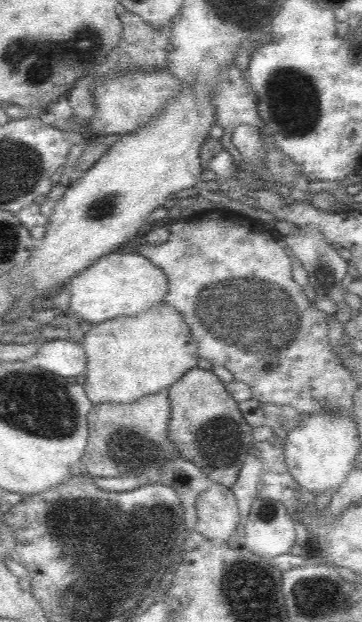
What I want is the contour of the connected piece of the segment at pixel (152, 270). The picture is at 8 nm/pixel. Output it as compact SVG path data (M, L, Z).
M111 252L73 276L65 287L71 294L69 312L80 320L98 324L108 318L145 311L159 303L167 293L168 279L162 269L140 253Z

